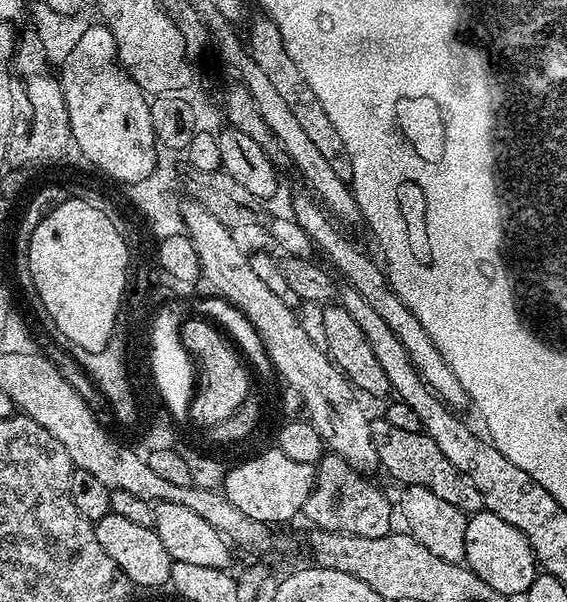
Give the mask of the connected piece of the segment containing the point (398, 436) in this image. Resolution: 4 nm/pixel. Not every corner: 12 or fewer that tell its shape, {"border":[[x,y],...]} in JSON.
{"border":[[371,422],[380,469],[468,514],[477,486],[426,432]]}

